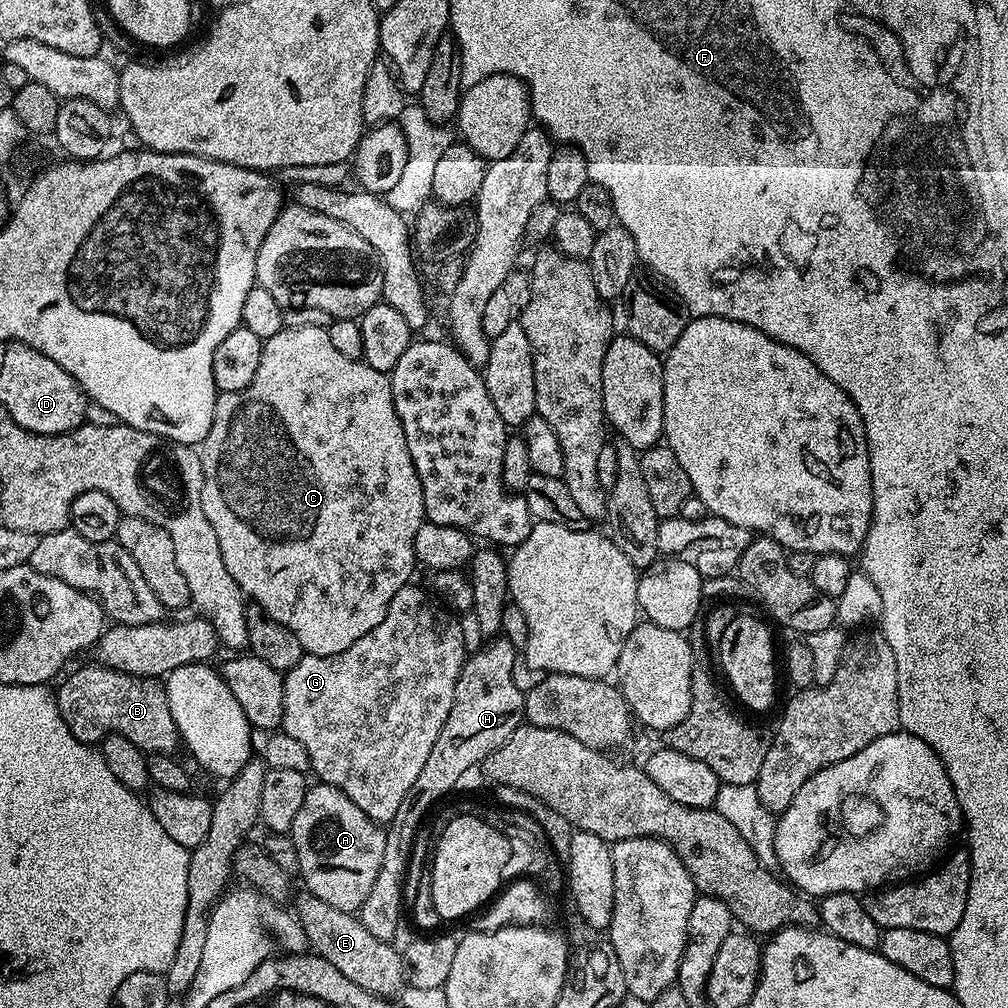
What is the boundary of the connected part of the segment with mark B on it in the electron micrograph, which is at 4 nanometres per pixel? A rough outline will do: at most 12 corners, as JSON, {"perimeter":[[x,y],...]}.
{"perimeter":[[99,662],[55,694],[74,738],[108,733],[145,754],[181,738],[159,679]]}

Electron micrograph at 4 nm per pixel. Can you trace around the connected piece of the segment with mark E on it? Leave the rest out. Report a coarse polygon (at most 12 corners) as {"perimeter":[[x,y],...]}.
{"perimeter":[[307,890],[294,914],[311,949],[353,987],[403,991],[407,965],[357,915]]}

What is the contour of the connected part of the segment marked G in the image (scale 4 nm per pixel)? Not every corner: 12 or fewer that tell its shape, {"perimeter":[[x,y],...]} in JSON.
{"perimeter":[[405,584],[350,650],[284,678],[317,781],[386,826],[466,659]]}

